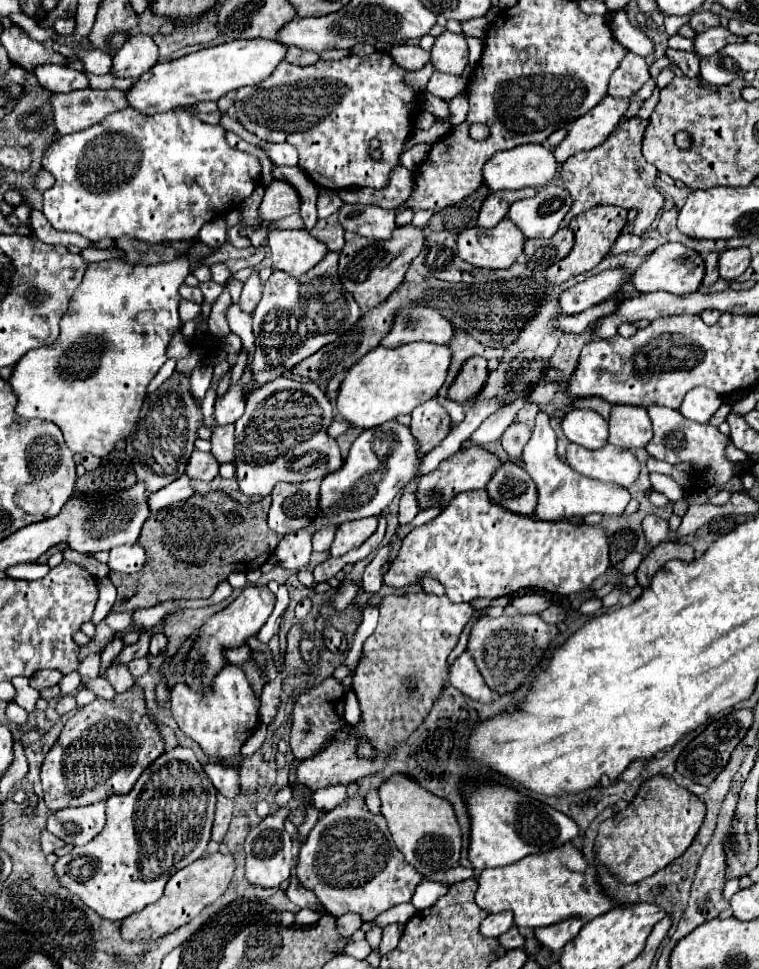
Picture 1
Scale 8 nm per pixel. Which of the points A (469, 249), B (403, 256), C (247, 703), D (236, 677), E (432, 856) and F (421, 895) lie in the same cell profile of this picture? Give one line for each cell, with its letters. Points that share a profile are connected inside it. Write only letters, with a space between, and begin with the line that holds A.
A
B
C D
E
F

